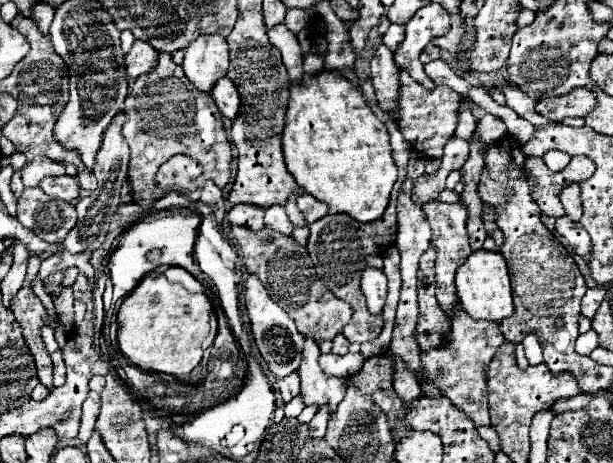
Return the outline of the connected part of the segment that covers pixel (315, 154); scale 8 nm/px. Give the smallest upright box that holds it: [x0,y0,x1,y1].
[283,70,397,222]

